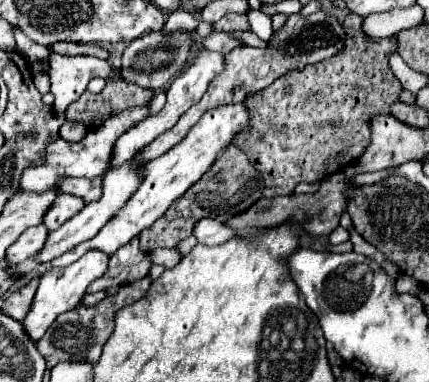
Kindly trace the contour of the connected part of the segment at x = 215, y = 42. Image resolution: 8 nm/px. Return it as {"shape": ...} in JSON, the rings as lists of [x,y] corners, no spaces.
{"shape":[[[190,33],[190,37],[194,37],[194,41],[198,41],[198,43],[204,43],[206,49],[218,51],[218,53],[224,53],[224,55],[230,53],[232,49],[244,45],[242,39],[236,39],[236,37],[232,37],[230,33],[214,33],[214,35],[208,37],[208,39],[202,39],[198,33]]]}

